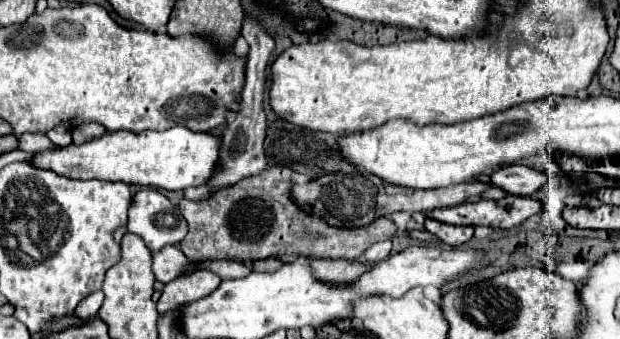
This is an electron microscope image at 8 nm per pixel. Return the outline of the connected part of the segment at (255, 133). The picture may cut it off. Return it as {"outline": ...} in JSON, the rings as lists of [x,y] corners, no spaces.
{"outline":[[[245,20],[243,28],[241,28],[241,36],[249,42],[251,50],[249,50],[249,60],[245,64],[245,86],[241,90],[241,104],[239,110],[235,114],[235,118],[225,126],[223,134],[221,134],[221,156],[219,162],[213,170],[213,178],[209,178],[205,184],[201,186],[191,186],[185,190],[185,198],[189,200],[207,200],[213,192],[225,188],[225,186],[233,186],[235,182],[239,182],[245,176],[251,174],[259,174],[267,168],[267,158],[263,152],[263,140],[265,140],[265,112],[263,112],[263,98],[265,98],[265,68],[271,62],[271,54],[275,48],[273,38],[257,24],[257,20]]]}

